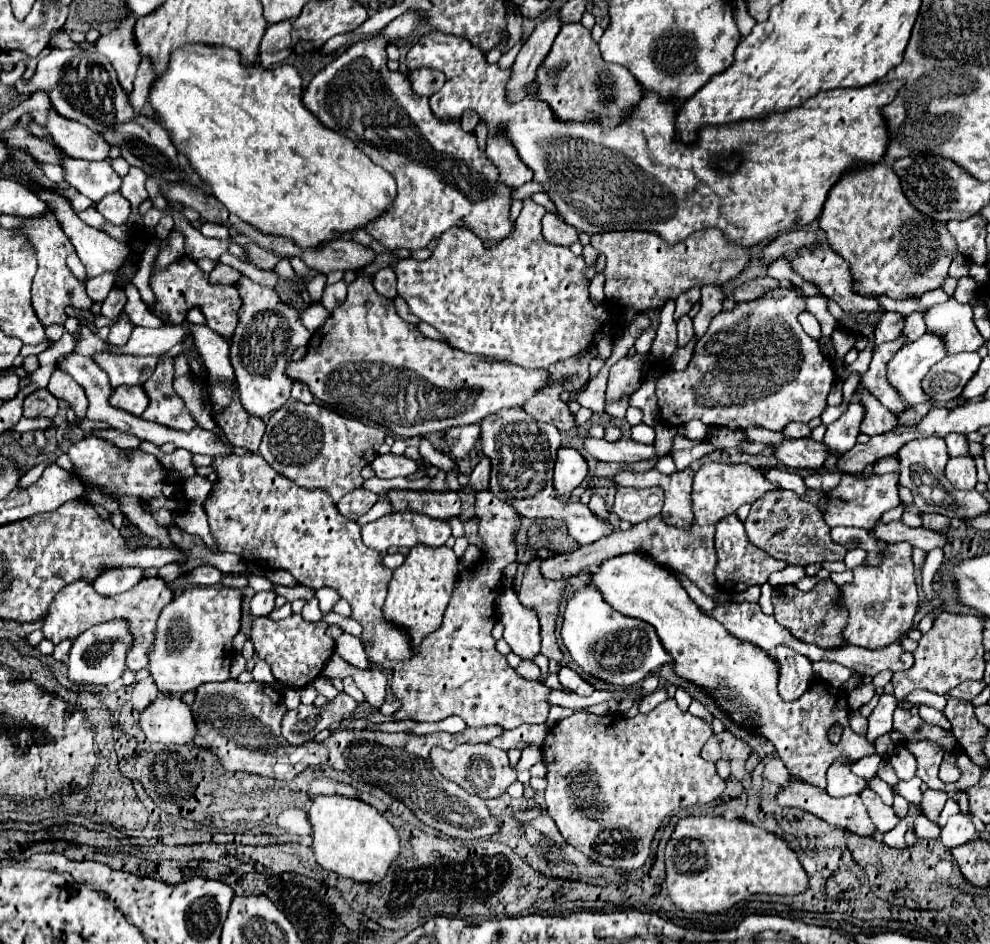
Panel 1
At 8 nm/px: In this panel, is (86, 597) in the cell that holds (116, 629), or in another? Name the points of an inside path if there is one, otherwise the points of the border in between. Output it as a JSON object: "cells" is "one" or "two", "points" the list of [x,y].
{"cells":"two","points":[[82,633],[100,623],[107,623],[114,619],[125,620],[130,628],[130,633],[133,635],[133,645],[128,655]]}

